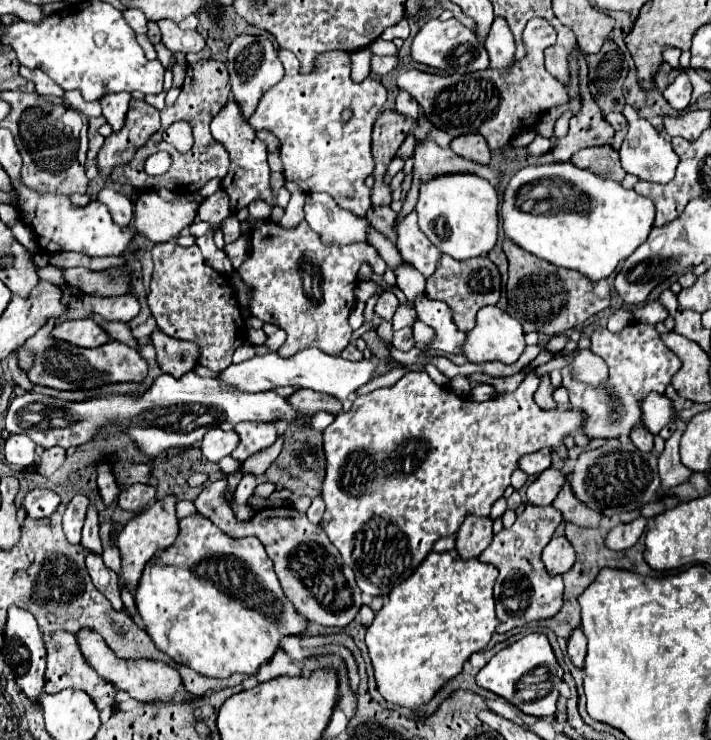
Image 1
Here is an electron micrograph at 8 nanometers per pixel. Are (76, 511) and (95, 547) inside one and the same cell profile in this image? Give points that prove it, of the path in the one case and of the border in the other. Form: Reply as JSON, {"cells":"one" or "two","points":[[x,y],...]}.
{"cells":"two","points":[[80,544],[81,532],[87,517],[87,508],[89,507]]}

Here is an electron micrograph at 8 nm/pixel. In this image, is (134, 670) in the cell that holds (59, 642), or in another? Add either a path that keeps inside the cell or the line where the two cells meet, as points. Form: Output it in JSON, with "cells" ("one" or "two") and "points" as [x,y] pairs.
{"cells":"two","points":[[75,634],[86,661],[98,672],[100,677],[112,683],[119,690]]}

